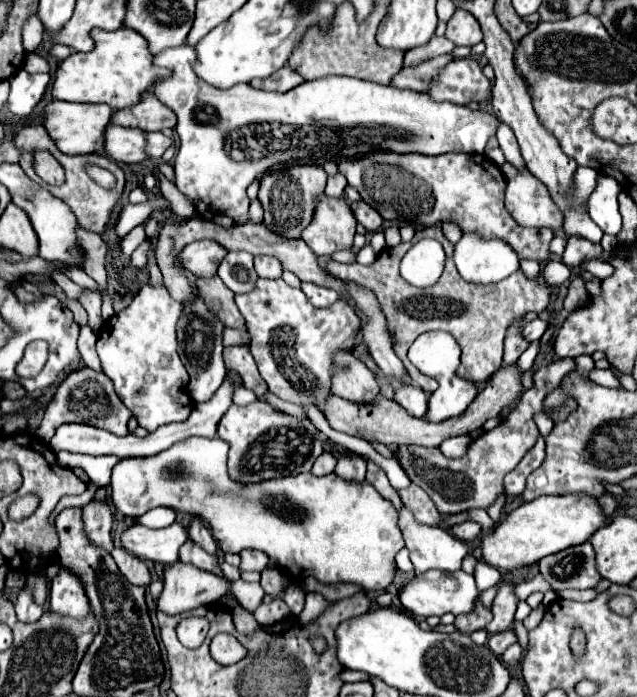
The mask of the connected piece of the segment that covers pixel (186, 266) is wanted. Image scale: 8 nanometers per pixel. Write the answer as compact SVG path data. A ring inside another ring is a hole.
M199 240L199 242L191 242L187 244L179 256L177 256L177 264L183 270L189 270L193 276L205 276L205 278L213 278L217 274L219 262L225 258L227 250L223 250L223 246L219 246L213 240Z

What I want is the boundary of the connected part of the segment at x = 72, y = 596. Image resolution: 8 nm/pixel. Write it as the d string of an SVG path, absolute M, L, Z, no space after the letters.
M61 568L59 576L51 582L49 612L71 618L85 618L89 614L89 600L81 580L65 568Z

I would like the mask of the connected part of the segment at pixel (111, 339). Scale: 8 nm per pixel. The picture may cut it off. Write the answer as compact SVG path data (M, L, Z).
M145 284L131 306L107 320L99 332L97 354L103 372L113 380L119 398L139 420L139 426L149 432L163 424L183 422L193 410L193 402L185 392L189 376L177 354L175 324L181 312L183 306L169 296L165 286Z

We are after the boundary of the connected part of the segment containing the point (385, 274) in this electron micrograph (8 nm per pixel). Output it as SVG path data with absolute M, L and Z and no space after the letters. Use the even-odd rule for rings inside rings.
M439 226L417 228L411 242L401 242L395 248L385 248L371 266L361 266L357 262L339 264L339 262L329 260L327 270L333 276L341 278L341 280L359 282L359 284L363 284L365 288L371 288L377 294L377 298L381 302L381 308L383 308L383 314L387 316L387 326L389 326L389 332L393 336L395 354L405 364L413 384L423 388L427 394L437 390L437 380L421 374L407 358L407 350L409 350L411 342L415 342L415 338L419 334L429 332L429 330L445 330L445 332L449 332L463 348L461 366L459 366L457 374L461 378L467 378L467 380L475 382L475 384L485 382L503 366L503 338L505 338L507 326L515 318L519 318L519 316L523 316L523 314L527 314L531 310L533 312L545 310L547 304L549 304L549 294L551 294L551 290L545 284L541 284L539 280L525 278L521 270L517 270L515 274L511 274L509 278L505 278L505 280L501 280L497 284L475 286L475 284L465 282L459 276L459 272L455 270L455 264L453 264L453 244L443 236ZM421 238L439 240L443 244L445 254L447 254L443 274L431 288L411 286L399 274L401 258L405 256L409 246L413 246Z

